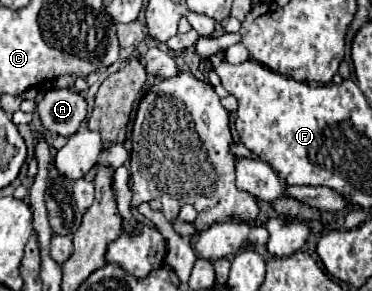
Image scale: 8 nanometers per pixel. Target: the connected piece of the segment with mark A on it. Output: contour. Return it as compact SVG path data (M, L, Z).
M48 89L38 103L46 131L70 137L86 119L86 99L74 89Z

